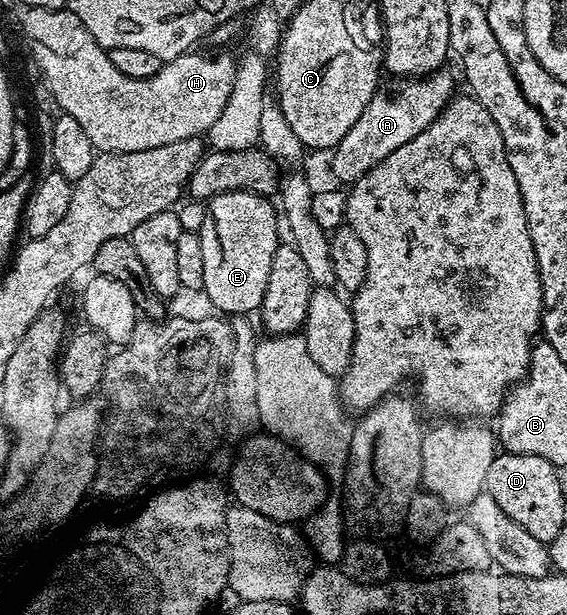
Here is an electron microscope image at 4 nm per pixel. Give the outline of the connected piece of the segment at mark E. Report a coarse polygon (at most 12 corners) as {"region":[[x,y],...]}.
{"region":[[207,200],[202,291],[259,310],[280,244],[273,200]]}

